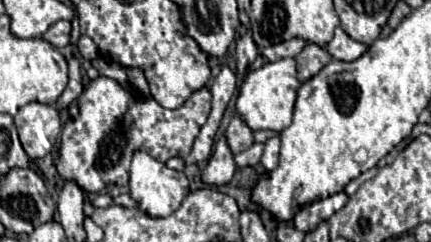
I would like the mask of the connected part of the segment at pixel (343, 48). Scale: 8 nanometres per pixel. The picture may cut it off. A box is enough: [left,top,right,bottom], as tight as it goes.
[327,27,367,61]

